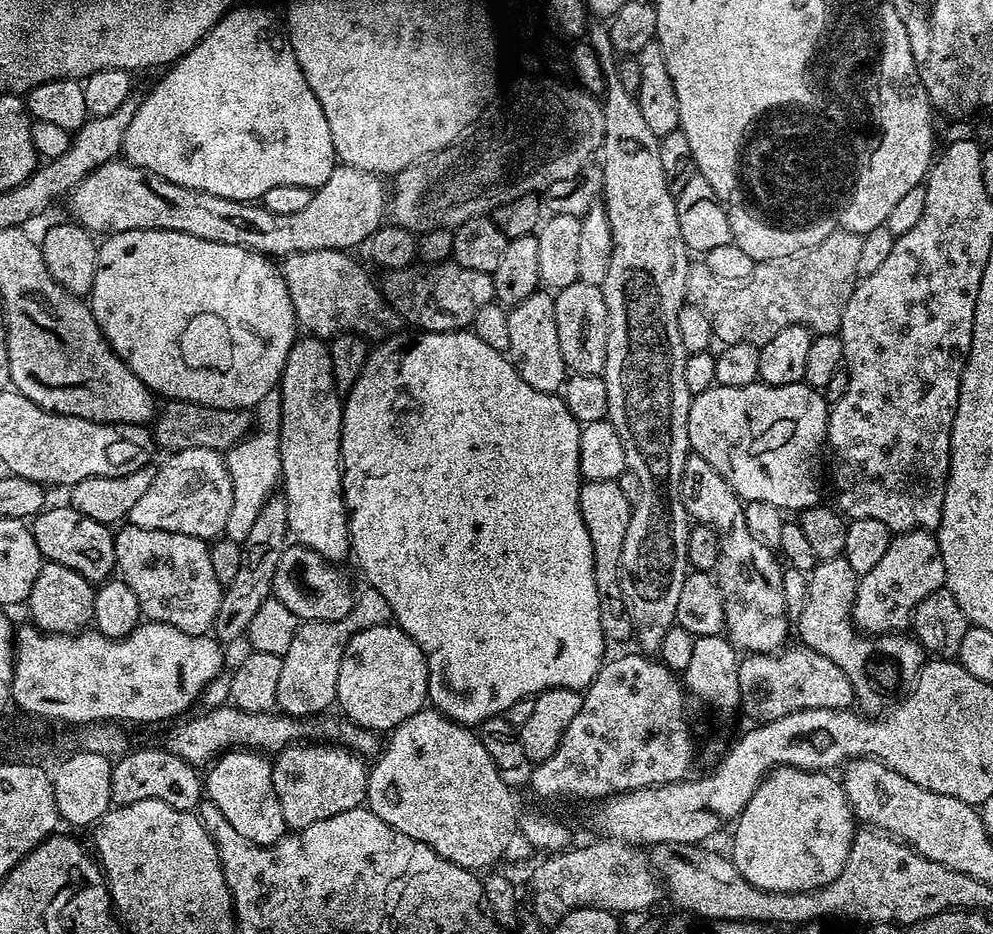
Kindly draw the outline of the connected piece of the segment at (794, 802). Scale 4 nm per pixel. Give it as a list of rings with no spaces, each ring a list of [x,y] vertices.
[[[783,766],[772,769],[764,777],[734,821],[736,833],[732,836],[730,859],[747,882],[766,892],[809,892],[834,882],[834,878],[842,874],[852,839],[858,831],[858,821],[848,804],[843,783],[834,777],[827,772],[807,772]]]

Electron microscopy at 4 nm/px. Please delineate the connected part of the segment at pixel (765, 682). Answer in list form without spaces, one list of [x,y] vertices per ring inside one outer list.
[[[790,644],[777,653],[749,653],[745,655],[739,666],[740,710],[753,723],[776,721],[788,713],[802,709],[834,709],[847,711],[855,703],[853,684],[840,667],[835,666],[830,658],[810,650],[801,644]]]

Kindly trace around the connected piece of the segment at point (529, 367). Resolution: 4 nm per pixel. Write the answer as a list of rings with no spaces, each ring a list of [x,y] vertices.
[[[548,290],[535,292],[509,311],[510,346],[508,352],[518,374],[534,390],[559,393],[566,379],[566,369],[562,350],[558,346],[558,322],[556,321],[556,302]]]

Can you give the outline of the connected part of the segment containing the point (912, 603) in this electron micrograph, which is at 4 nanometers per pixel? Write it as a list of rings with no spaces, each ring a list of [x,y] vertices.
[[[917,530],[893,535],[878,566],[857,579],[852,623],[861,633],[870,636],[903,633],[911,625],[912,612],[918,602],[945,587],[945,584],[942,550],[931,531]]]

